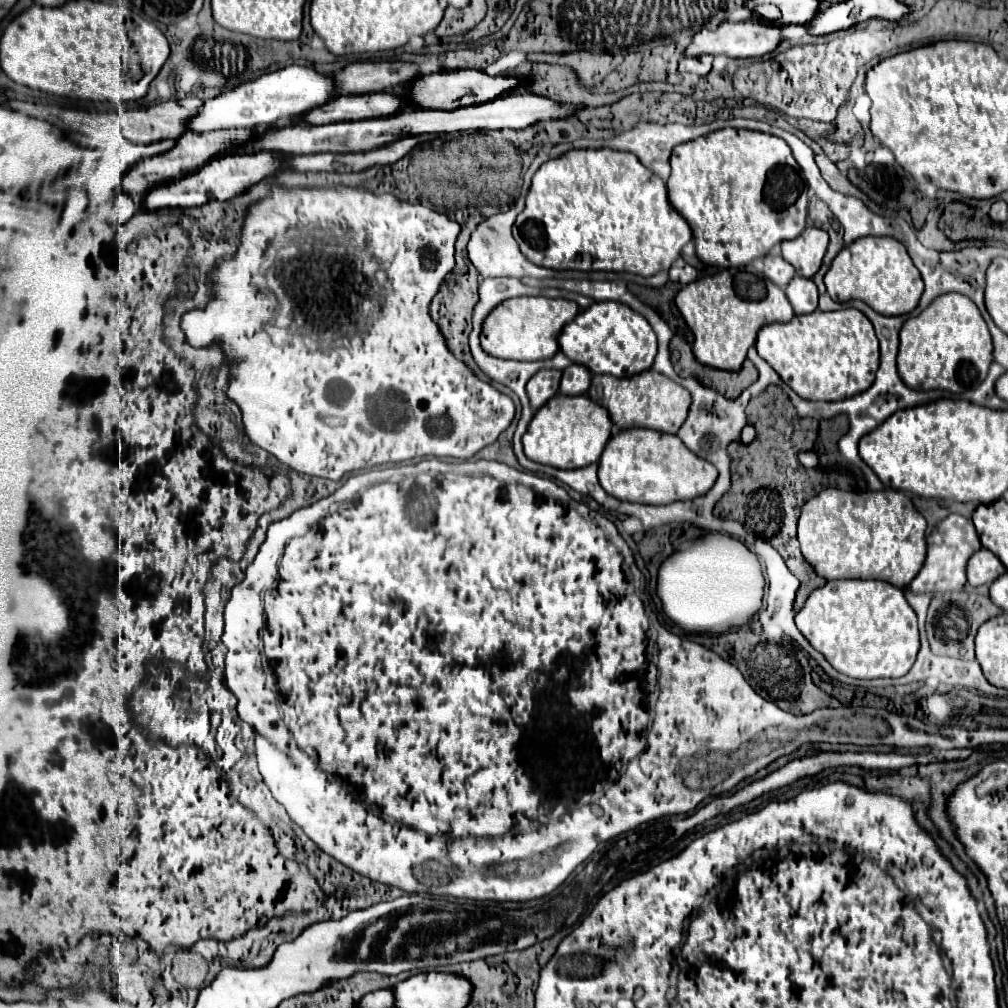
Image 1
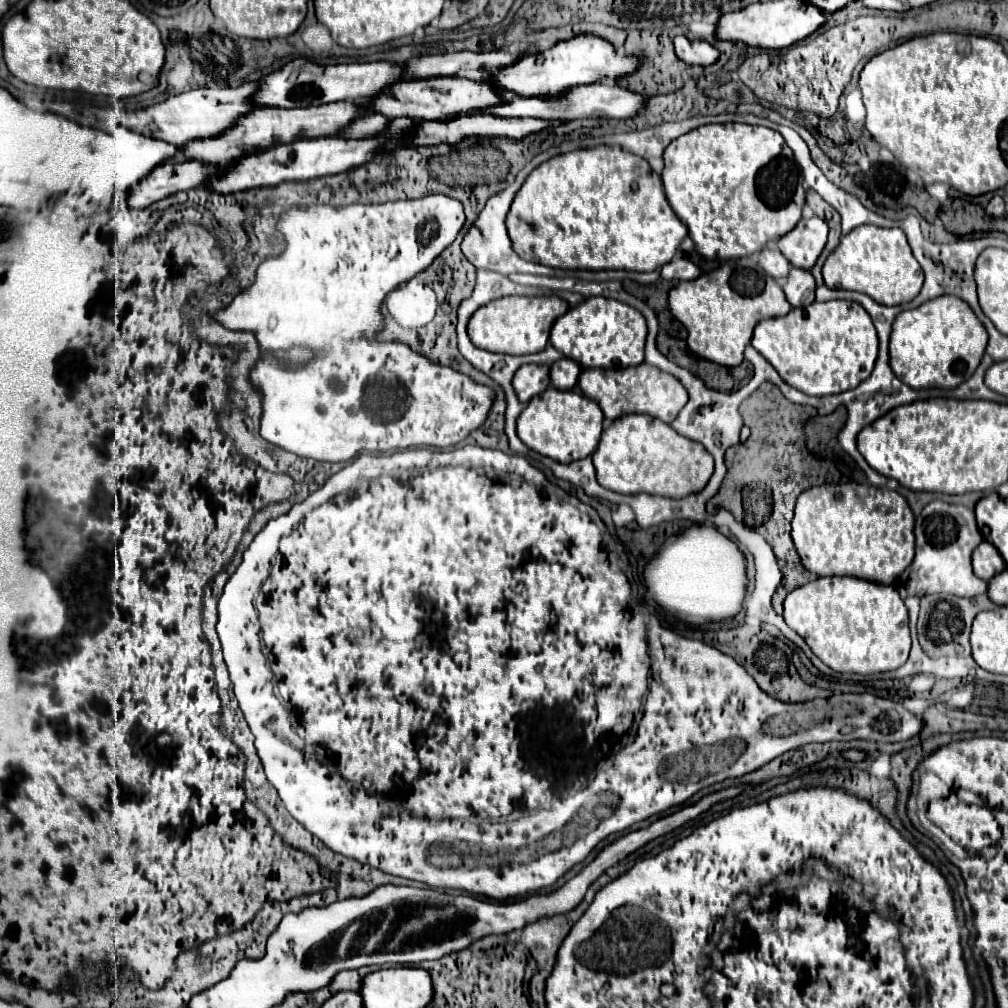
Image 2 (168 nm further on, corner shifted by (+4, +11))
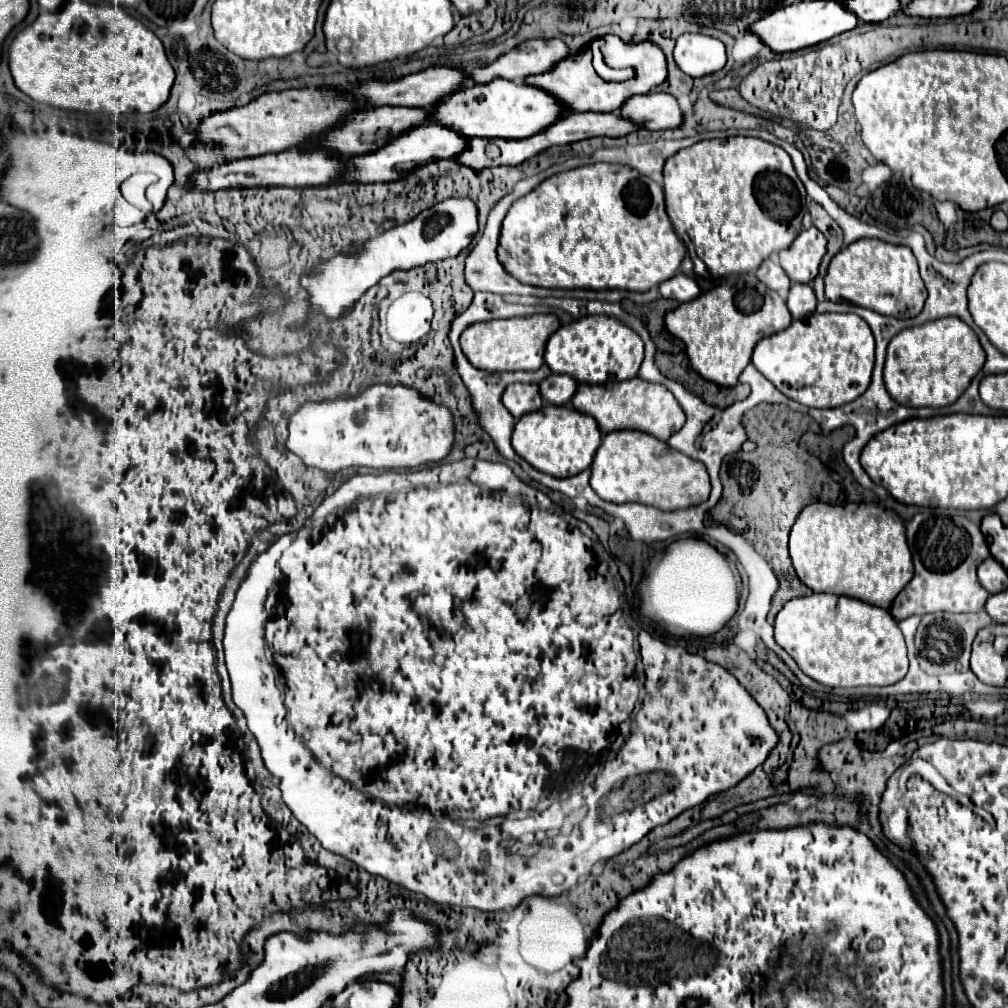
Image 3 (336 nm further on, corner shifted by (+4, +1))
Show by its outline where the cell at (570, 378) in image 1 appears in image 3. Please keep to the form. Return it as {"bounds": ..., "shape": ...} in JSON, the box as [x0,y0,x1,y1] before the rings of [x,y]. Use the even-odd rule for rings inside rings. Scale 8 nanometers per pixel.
{"bounds":[539,375,577,405],"shape":[[[549,375],[539,383],[539,393],[549,405],[567,405],[577,389],[573,377],[567,375]]]}

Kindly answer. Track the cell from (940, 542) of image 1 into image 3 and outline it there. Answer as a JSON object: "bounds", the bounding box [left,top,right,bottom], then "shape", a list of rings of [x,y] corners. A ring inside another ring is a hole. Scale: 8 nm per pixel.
{"bounds":[889,509,989,621],"shape":[[[925,509],[917,513],[907,525],[907,543],[913,555],[915,577],[897,595],[889,613],[901,621],[911,615],[925,615],[937,611],[949,613],[977,613],[985,607],[989,593],[977,581],[977,567],[989,557],[985,537],[973,521],[963,515],[935,513]]]}

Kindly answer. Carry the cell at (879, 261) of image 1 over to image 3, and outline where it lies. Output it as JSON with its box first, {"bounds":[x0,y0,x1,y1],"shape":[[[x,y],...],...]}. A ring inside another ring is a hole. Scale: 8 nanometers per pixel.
{"bounds":[825,239,927,319],"shape":[[[859,239],[831,259],[825,277],[825,295],[833,303],[849,301],[881,315],[909,319],[921,313],[927,299],[927,289],[919,277],[917,259],[909,247],[891,245],[881,239]]]}

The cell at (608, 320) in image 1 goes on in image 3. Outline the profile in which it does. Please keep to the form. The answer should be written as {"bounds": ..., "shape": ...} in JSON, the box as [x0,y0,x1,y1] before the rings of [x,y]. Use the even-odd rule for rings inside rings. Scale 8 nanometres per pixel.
{"bounds":[545,315,643,385],"shape":[[[587,315],[569,325],[559,327],[547,341],[545,363],[553,373],[565,373],[577,383],[603,385],[609,381],[633,379],[643,361],[641,337],[607,315]]]}

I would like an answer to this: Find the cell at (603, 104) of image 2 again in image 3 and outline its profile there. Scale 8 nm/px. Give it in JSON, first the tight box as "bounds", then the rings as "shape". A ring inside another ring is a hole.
{"bounds":[619,93,683,129],"shape":[[[647,93],[631,97],[619,111],[621,115],[645,125],[645,129],[677,129],[683,123],[683,111],[669,93]]]}

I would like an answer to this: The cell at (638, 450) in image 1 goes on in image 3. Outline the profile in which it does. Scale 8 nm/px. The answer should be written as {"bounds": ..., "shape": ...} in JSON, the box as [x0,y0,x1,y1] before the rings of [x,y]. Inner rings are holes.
{"bounds":[591,429,711,511],"shape":[[[629,429],[611,431],[603,437],[591,465],[591,487],[605,501],[637,501],[661,511],[675,511],[699,505],[707,501],[711,491],[709,475],[701,461],[695,461],[671,449],[667,443],[655,439],[649,433]]]}

